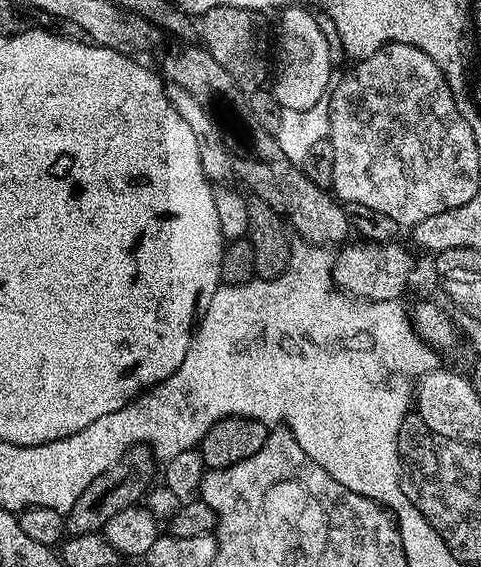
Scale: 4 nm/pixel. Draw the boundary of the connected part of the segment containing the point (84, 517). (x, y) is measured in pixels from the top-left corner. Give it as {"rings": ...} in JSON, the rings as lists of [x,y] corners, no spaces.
{"rings":[[[149,445],[133,446],[126,451],[121,460],[108,468],[108,472],[100,472],[100,476],[96,476],[96,480],[92,480],[88,488],[84,488],[80,500],[72,504],[69,514],[66,515],[67,535],[99,533],[108,524],[108,520],[112,520],[112,516],[124,512],[124,508],[139,505],[155,481],[154,465],[156,459]]]}

